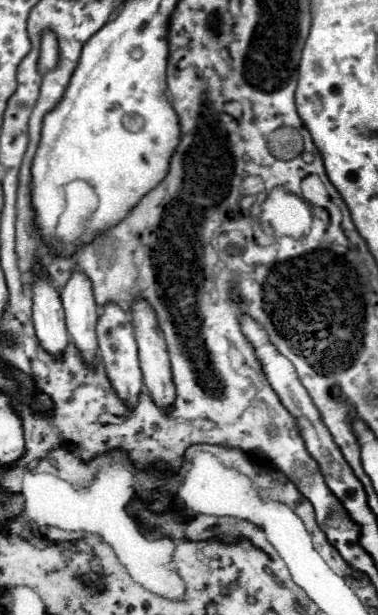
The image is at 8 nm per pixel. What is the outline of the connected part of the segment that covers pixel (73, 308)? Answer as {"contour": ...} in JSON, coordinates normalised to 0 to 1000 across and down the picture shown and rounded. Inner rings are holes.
{"contour":[[[193,441],[172,467],[161,470],[161,489],[188,554],[214,571],[220,584],[241,590],[262,577],[251,548],[262,496],[251,493],[246,467],[230,447],[220,447],[214,441]]]}

